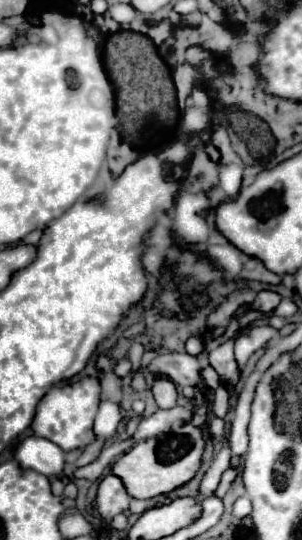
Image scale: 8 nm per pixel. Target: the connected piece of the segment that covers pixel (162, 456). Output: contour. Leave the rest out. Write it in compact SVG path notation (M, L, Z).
M203 409L203 421L187 423L185 433L167 433L163 437L151 437L135 443L127 453L117 457L111 465L111 473L119 477L127 489L127 495L133 499L151 499L163 493L185 485L197 473L203 453L201 425L207 419L207 409Z

